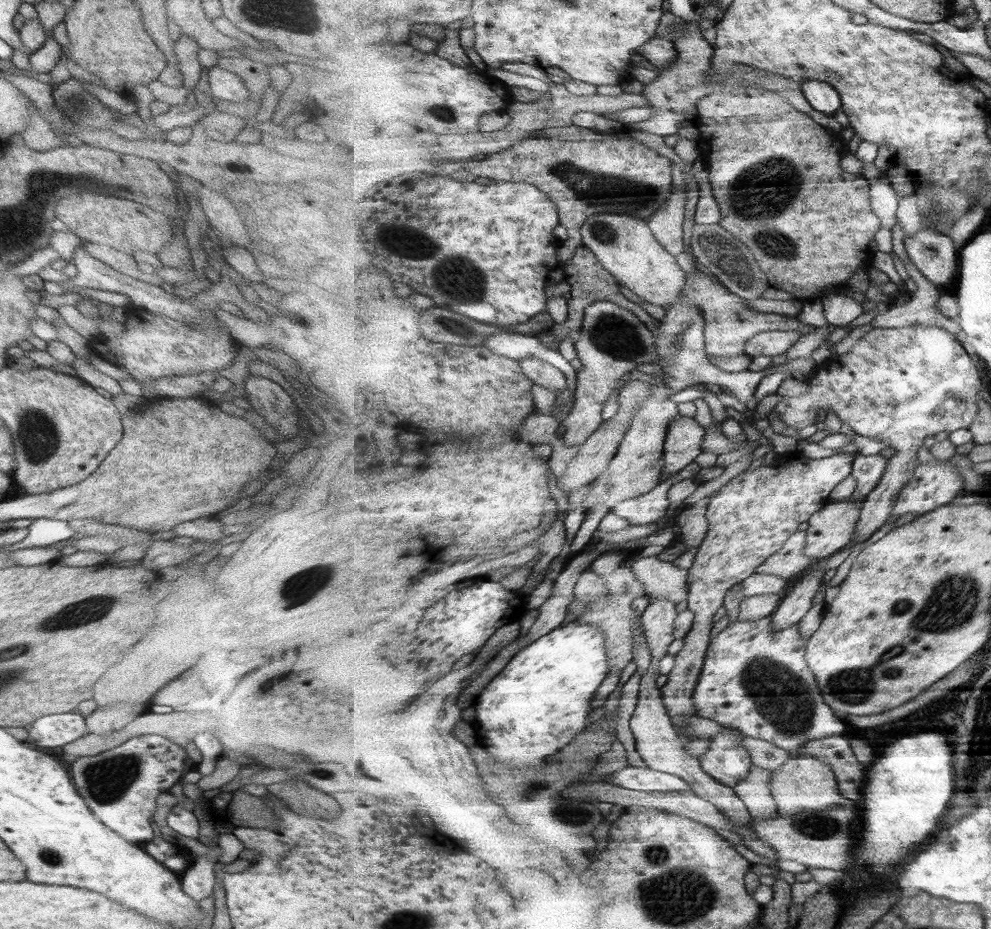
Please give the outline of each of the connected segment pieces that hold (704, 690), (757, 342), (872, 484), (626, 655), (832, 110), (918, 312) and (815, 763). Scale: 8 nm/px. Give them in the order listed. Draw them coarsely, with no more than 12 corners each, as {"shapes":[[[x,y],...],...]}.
{"shapes":[[[800,625],[711,643],[699,714],[790,752],[848,734]],[[768,331],[753,338],[747,354],[790,352],[804,331]],[[855,452],[855,503],[866,502],[889,458]],[[623,550],[602,555],[591,570],[611,596],[592,602],[576,622],[608,636],[612,669],[635,660],[632,608],[646,585],[628,567]],[[806,80],[804,95],[814,109],[832,116],[843,109],[836,86]],[[908,257],[917,291],[896,302],[871,322],[874,328],[915,324],[944,327],[954,335],[962,326],[939,311],[944,290]],[[790,757],[772,770],[779,814],[855,806],[831,764]]]}

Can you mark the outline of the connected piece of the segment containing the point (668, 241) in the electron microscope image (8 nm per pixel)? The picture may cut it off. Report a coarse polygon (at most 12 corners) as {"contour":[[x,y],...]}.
{"contour":[[689,192],[673,193],[649,220],[674,256],[684,254]]}

